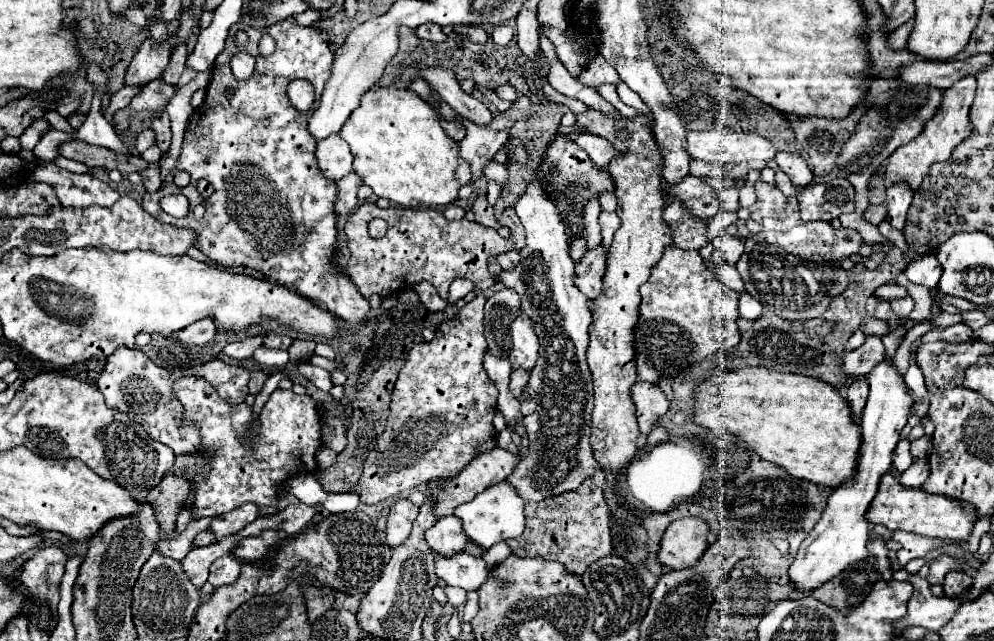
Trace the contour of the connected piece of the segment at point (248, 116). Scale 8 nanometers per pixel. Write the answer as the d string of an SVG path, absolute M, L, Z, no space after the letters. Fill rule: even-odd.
M294 18L276 22L266 30L248 28L244 22L230 26L226 48L214 62L206 98L190 116L176 168L166 176L158 192L144 194L142 206L160 222L194 228L198 232L196 248L212 262L244 266L270 280L294 286L302 296L326 304L332 314L358 330L370 304L350 282L348 270L336 266L336 182L328 180L318 168L314 156L316 140L306 128L308 118L320 102L322 88L330 78L332 62L334 54L328 46L328 34L320 28L298 26ZM240 30L248 34L248 42L242 48L256 58L256 70L248 80L236 80L228 64L236 52L236 32ZM264 34L276 40L276 50L270 56L260 56L258 50ZM298 78L308 80L316 90L316 100L308 112L296 110L286 94L288 84ZM178 170L186 170L192 176L192 182L182 190L172 182ZM200 178L212 184L212 196L202 198L198 194L196 182ZM180 192L190 202L190 214L186 218L168 216L158 200ZM198 204L206 208L204 220L200 222L192 216L192 208Z

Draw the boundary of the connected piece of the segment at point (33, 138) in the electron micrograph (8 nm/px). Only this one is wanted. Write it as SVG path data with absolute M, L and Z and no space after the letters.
M42 118L40 122L36 120L22 136L20 136L20 142L22 142L22 148L26 148L26 150L32 150L36 144L38 144L38 140L40 140L40 134L42 134L42 130L46 130L48 128L48 122Z

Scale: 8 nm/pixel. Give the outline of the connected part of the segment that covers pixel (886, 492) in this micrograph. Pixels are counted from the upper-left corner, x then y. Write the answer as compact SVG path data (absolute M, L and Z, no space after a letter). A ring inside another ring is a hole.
M884 474L882 482L878 484L878 494L868 506L866 522L870 524L882 524L888 530L904 530L928 538L948 538L948 540L960 540L966 542L970 538L970 532L976 524L974 508L958 502L954 498L946 496L934 496L926 494L920 488L904 488L898 484L898 480L892 474Z

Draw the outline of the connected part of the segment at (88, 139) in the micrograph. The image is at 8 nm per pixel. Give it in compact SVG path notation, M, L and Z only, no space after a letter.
M92 102L92 106L90 106L86 122L76 132L72 132L72 136L74 138L70 138L70 140L82 140L86 144L104 146L114 152L124 152L124 154L128 152L126 146L122 144L122 140L116 136L114 128L102 116L102 110L100 110L100 106L96 106L96 102Z

